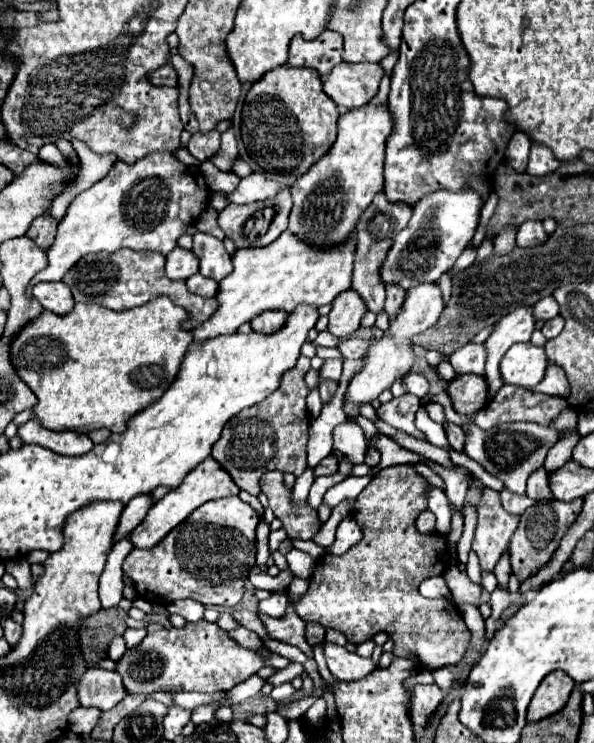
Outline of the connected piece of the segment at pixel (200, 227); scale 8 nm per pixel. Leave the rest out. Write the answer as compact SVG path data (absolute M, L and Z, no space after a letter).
M208 208L204 214L200 214L200 218L198 218L198 222L196 222L196 230L198 230L198 232L212 234L212 236L216 236L218 240L224 240L224 232L218 228L216 218L218 218L218 212L214 212L212 208Z

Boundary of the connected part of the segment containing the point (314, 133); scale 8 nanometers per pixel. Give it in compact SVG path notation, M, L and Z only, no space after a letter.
M278 66L266 72L258 82L252 84L250 92L246 94L246 102L242 108L242 140L248 150L248 156L266 172L278 170L282 174L296 174L302 176L314 162L318 162L336 140L336 122L340 112L332 98L328 98L322 90L322 80L316 70L308 68L292 68L292 66Z

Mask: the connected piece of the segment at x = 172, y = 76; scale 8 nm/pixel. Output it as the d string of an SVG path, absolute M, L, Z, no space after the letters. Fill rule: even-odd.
M172 64L162 66L160 70L152 72L152 82L162 84L162 86L178 86L178 74L176 74L176 68L174 68Z

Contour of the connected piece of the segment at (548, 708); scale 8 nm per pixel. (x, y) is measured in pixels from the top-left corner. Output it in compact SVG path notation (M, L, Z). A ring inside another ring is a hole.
M550 672L538 686L530 706L528 706L528 720L536 722L552 712L558 712L568 702L570 692L574 690L576 682L566 672Z

